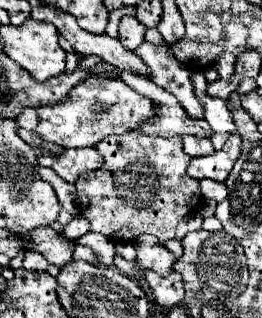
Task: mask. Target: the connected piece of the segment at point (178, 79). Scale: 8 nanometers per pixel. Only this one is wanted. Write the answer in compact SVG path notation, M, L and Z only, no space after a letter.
M144 42L134 52L144 60L146 68L150 72L148 78L154 84L158 84L160 88L174 94L190 116L204 118L204 106L194 94L194 86L190 82L188 68L182 68L182 64L178 64L178 60L174 60L174 54L170 52L170 48L166 44L154 46L150 42Z

